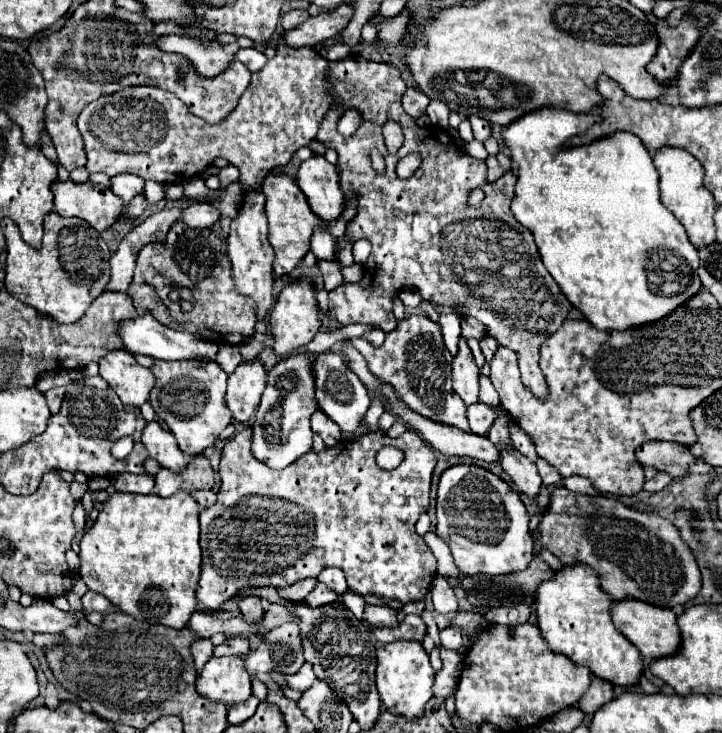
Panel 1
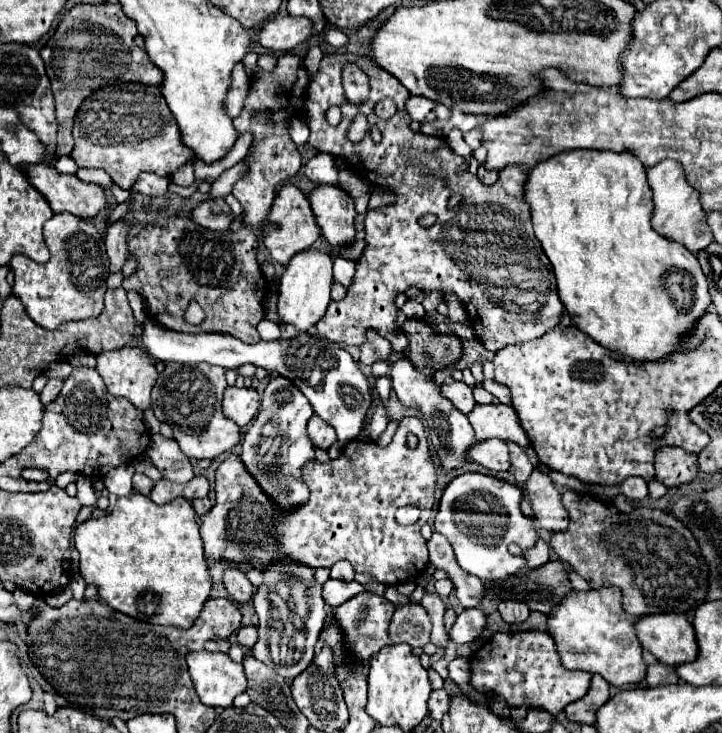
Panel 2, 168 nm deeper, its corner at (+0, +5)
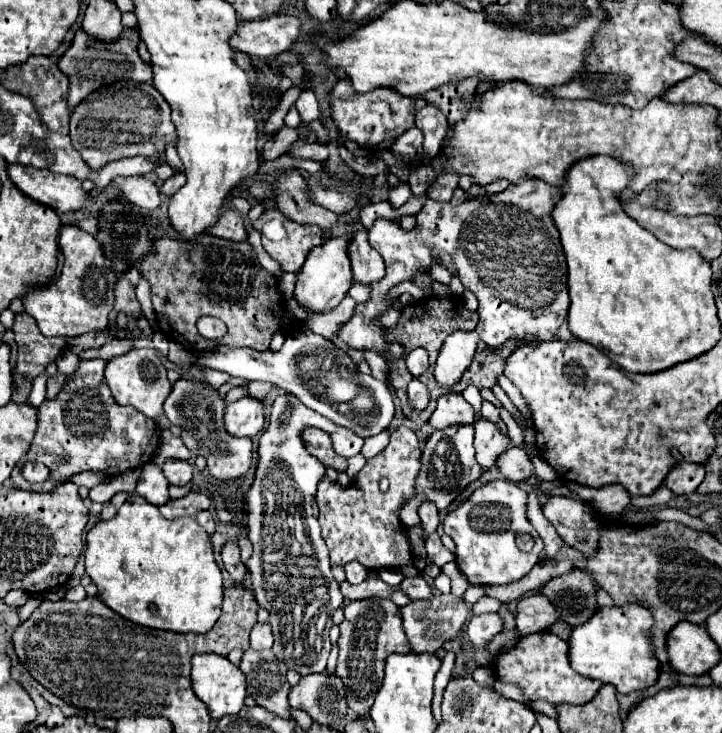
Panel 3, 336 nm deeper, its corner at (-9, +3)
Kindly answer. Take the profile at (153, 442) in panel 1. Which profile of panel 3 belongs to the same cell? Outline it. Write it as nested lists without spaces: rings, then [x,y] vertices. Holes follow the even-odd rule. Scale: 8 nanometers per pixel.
[[[166,461],[162,467],[162,473],[170,485],[186,485],[192,481],[194,467],[186,461]]]

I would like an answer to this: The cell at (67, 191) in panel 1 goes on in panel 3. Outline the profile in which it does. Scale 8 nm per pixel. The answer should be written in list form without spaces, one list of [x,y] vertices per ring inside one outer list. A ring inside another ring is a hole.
[[[8,165],[8,177],[26,197],[52,207],[56,213],[76,211],[88,201],[88,193],[80,187],[80,181],[68,175],[52,175],[52,171]]]

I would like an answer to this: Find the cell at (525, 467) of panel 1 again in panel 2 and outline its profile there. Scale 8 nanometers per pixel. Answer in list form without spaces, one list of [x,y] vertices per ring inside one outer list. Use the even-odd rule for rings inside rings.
[[[533,469],[529,479],[525,481],[525,497],[533,507],[533,515],[539,525],[547,531],[563,531],[569,525],[567,511],[561,503],[561,493],[555,489],[549,475],[543,475],[541,469]]]

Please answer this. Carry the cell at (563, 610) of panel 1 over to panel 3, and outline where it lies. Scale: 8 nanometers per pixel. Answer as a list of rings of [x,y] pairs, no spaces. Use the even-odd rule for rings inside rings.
[[[642,605],[600,607],[588,623],[574,627],[570,637],[570,665],[574,671],[588,679],[598,679],[616,687],[618,693],[646,689],[656,683],[660,675],[660,661],[656,659],[650,643],[650,627],[654,617]]]

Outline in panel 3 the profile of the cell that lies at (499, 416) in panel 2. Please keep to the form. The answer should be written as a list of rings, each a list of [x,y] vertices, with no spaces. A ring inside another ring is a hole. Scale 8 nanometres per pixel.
[[[478,419],[474,423],[476,435],[474,435],[474,449],[476,449],[476,461],[478,465],[488,471],[496,465],[496,459],[510,447],[508,435],[500,435],[496,427],[492,427],[488,421]]]

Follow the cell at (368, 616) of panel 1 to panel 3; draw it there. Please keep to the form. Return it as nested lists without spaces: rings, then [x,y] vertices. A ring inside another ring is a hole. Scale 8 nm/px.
[[[362,599],[352,601],[344,609],[344,621],[340,623],[338,639],[338,667],[336,675],[344,681],[346,701],[356,717],[366,717],[376,693],[384,681],[384,663],[390,653],[412,653],[406,633],[402,629],[400,609],[388,599]]]

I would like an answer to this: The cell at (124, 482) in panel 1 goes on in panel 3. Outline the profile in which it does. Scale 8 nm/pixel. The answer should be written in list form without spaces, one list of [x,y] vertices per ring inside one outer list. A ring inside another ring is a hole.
[[[146,463],[142,467],[142,473],[140,473],[140,479],[138,479],[138,487],[136,487],[136,493],[142,495],[148,503],[152,505],[164,505],[170,501],[168,497],[168,481],[164,479],[162,475],[162,469]]]

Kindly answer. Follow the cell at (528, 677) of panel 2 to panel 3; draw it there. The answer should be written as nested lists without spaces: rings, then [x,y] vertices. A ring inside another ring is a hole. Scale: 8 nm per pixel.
[[[548,631],[526,635],[518,641],[518,645],[506,653],[496,657],[496,677],[504,683],[512,683],[524,689],[530,701],[546,699],[550,703],[570,703],[570,705],[584,705],[588,703],[598,689],[602,687],[600,681],[586,679],[578,675],[568,661],[568,643],[562,641],[558,635]]]

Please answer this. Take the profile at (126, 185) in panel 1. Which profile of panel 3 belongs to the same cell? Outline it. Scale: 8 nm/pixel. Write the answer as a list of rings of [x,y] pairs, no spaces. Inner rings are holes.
[[[174,173],[170,179],[166,179],[164,181],[164,185],[160,187],[160,193],[164,193],[164,195],[168,195],[168,197],[172,197],[182,185],[186,183],[186,177],[184,177],[184,173]]]

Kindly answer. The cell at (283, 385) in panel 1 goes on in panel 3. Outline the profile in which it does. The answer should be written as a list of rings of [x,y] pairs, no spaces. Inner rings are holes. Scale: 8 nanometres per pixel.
[[[294,395],[276,397],[270,427],[260,437],[260,465],[246,501],[246,527],[254,545],[254,553],[246,561],[246,569],[254,585],[256,601],[270,611],[270,625],[274,633],[272,651],[276,659],[302,677],[322,673],[326,669],[330,653],[328,631],[332,627],[330,615],[342,603],[338,581],[330,573],[328,547],[318,525],[316,485],[324,477],[324,465],[304,449],[300,437],[304,427],[318,427],[330,435],[333,433],[333,442],[341,442],[341,455],[345,458],[358,455],[364,443],[364,439],[360,439],[354,431],[304,407]],[[314,601],[322,601],[322,607],[328,611],[328,621],[322,631],[308,633],[306,629],[310,619],[318,615],[318,609],[314,613],[310,611]]]

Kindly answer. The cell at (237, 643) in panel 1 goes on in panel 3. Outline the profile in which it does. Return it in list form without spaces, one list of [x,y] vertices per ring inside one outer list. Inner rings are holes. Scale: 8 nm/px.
[[[256,623],[250,633],[250,647],[252,649],[270,649],[272,647],[272,631],[268,623]]]

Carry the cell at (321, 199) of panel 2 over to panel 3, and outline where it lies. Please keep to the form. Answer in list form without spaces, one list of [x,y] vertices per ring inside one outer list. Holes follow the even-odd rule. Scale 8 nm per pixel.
[[[352,223],[352,243],[350,243],[350,261],[354,271],[354,283],[376,283],[386,275],[384,259],[370,247],[368,233],[360,223]]]

